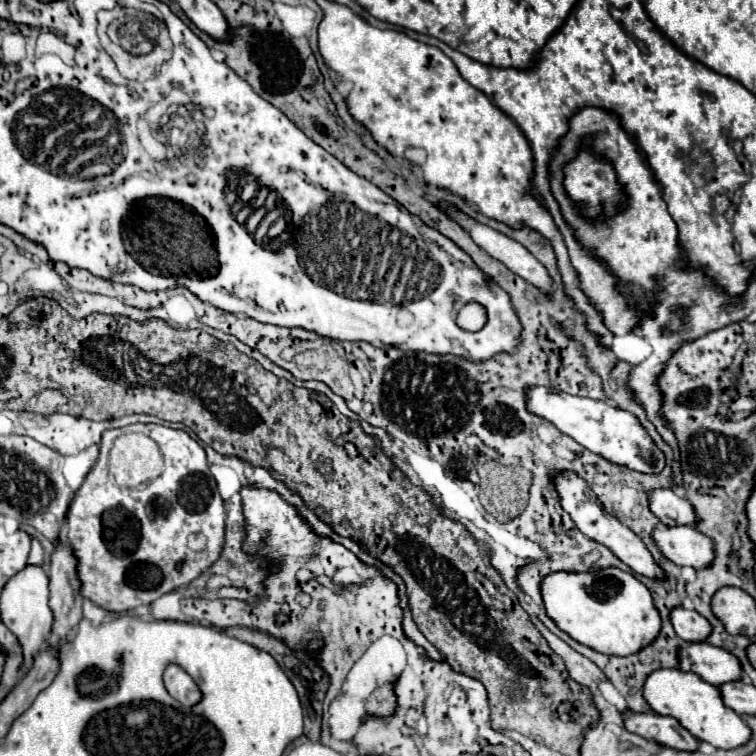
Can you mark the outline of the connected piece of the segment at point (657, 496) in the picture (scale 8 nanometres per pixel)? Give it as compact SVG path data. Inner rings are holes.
M658 488L650 494L650 510L666 524L666 526L696 526L698 516L692 504L672 490Z

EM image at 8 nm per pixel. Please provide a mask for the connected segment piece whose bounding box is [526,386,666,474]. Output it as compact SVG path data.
M544 386L530 388L526 396L528 396L530 412L550 420L560 432L568 434L578 444L606 458L608 462L614 462L618 466L624 466L628 470L636 470L642 474L660 474L664 470L666 466L664 454L658 450L650 434L644 430L644 426L638 422L638 418L632 412L602 400L572 396L566 392L554 392L552 388L544 388Z

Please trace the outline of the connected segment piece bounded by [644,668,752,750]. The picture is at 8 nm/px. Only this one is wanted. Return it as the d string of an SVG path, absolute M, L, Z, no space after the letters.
M678 668L654 670L644 684L644 700L656 714L676 718L690 734L694 734L698 740L710 742L716 748L738 748L752 738L752 730L748 728L746 720L724 706L720 690L700 680L700 676L694 672L684 672Z

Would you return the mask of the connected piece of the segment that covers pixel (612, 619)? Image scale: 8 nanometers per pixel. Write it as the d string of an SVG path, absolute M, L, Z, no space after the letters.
M620 568L600 572L556 572L542 580L542 598L548 616L574 640L602 654L630 656L660 634L660 614L650 590L632 574Z

